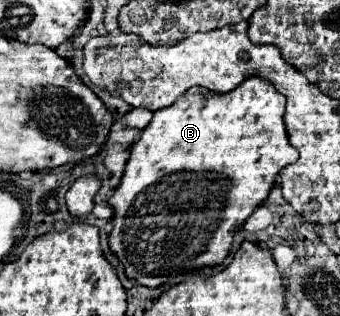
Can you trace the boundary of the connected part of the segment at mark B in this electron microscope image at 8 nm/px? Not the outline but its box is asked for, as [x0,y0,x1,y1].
[108,77,298,287]

